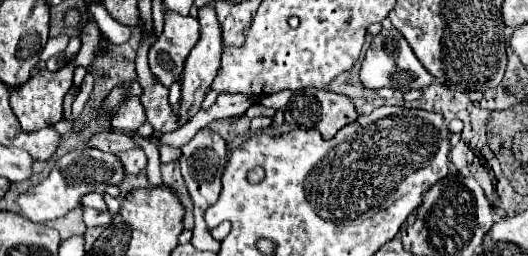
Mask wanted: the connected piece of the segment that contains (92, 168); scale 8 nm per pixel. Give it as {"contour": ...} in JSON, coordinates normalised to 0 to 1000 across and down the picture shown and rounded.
{"contour":[[[161,582],[161,590],[131,590],[119,613],[108,621],[104,652],[97,660],[93,691],[74,715],[70,730],[55,738],[44,754],[32,793],[40,809],[40,832],[66,863],[66,871],[85,871],[108,848],[127,840],[131,824],[153,809],[153,777],[165,754],[199,754],[206,723],[229,723],[237,699],[237,660],[225,629],[222,605],[199,598],[188,582]]]}

